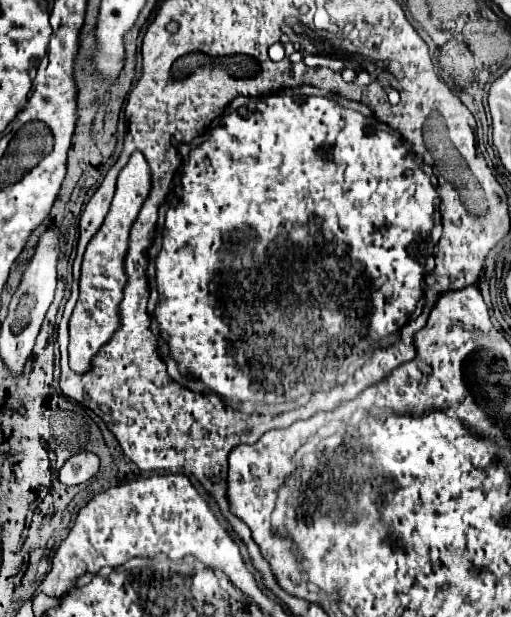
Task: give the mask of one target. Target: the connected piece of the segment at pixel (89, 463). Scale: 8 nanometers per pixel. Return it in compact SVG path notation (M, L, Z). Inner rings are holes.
M78 452L60 468L60 482L66 486L76 486L88 482L100 468L100 460L92 452Z

